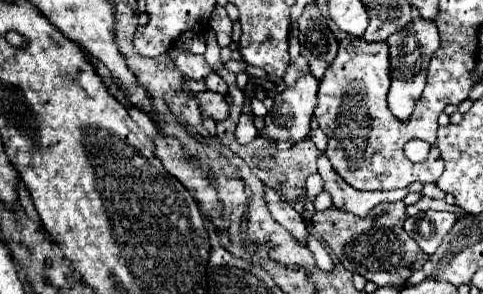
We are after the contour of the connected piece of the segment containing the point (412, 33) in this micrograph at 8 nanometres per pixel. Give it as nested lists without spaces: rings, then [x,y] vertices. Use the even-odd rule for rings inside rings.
[[[421,17],[413,19],[401,33],[395,33],[393,37],[387,39],[389,43],[389,71],[391,71],[391,87],[387,93],[387,103],[391,113],[405,121],[413,113],[415,101],[421,97],[425,85],[427,85],[427,67],[437,51],[437,27],[431,21],[425,21]]]

